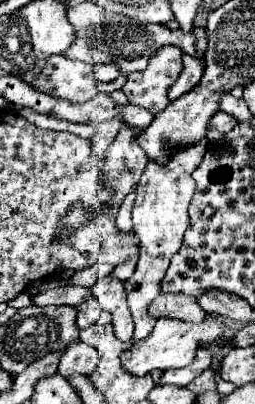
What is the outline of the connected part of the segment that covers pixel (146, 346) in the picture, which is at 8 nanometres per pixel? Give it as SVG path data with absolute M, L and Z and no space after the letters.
M176 318L158 320L154 330L140 342L136 342L130 350L122 352L122 364L128 372L136 376L144 376L152 370L166 370L166 368L182 368L192 364L196 352L204 348L204 344L216 344L218 338L226 332L222 322L202 322L202 324L182 324Z

